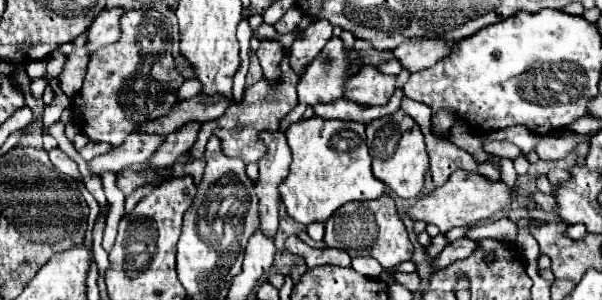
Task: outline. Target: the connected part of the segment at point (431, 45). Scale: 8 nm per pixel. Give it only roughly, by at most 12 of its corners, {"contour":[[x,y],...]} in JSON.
{"contour":[[406,41],[394,49],[412,73],[448,57],[458,41]]}

